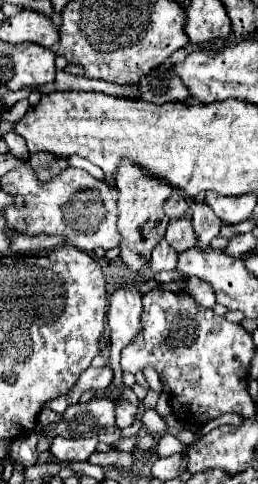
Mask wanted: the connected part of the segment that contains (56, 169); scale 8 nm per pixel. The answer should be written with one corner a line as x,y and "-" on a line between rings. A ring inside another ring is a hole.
35,153
35,155
31,155
29,165
37,171
39,179
43,179
43,181
55,177
57,173
61,173
63,169
69,167
65,159
57,159
57,157
51,155
51,153

